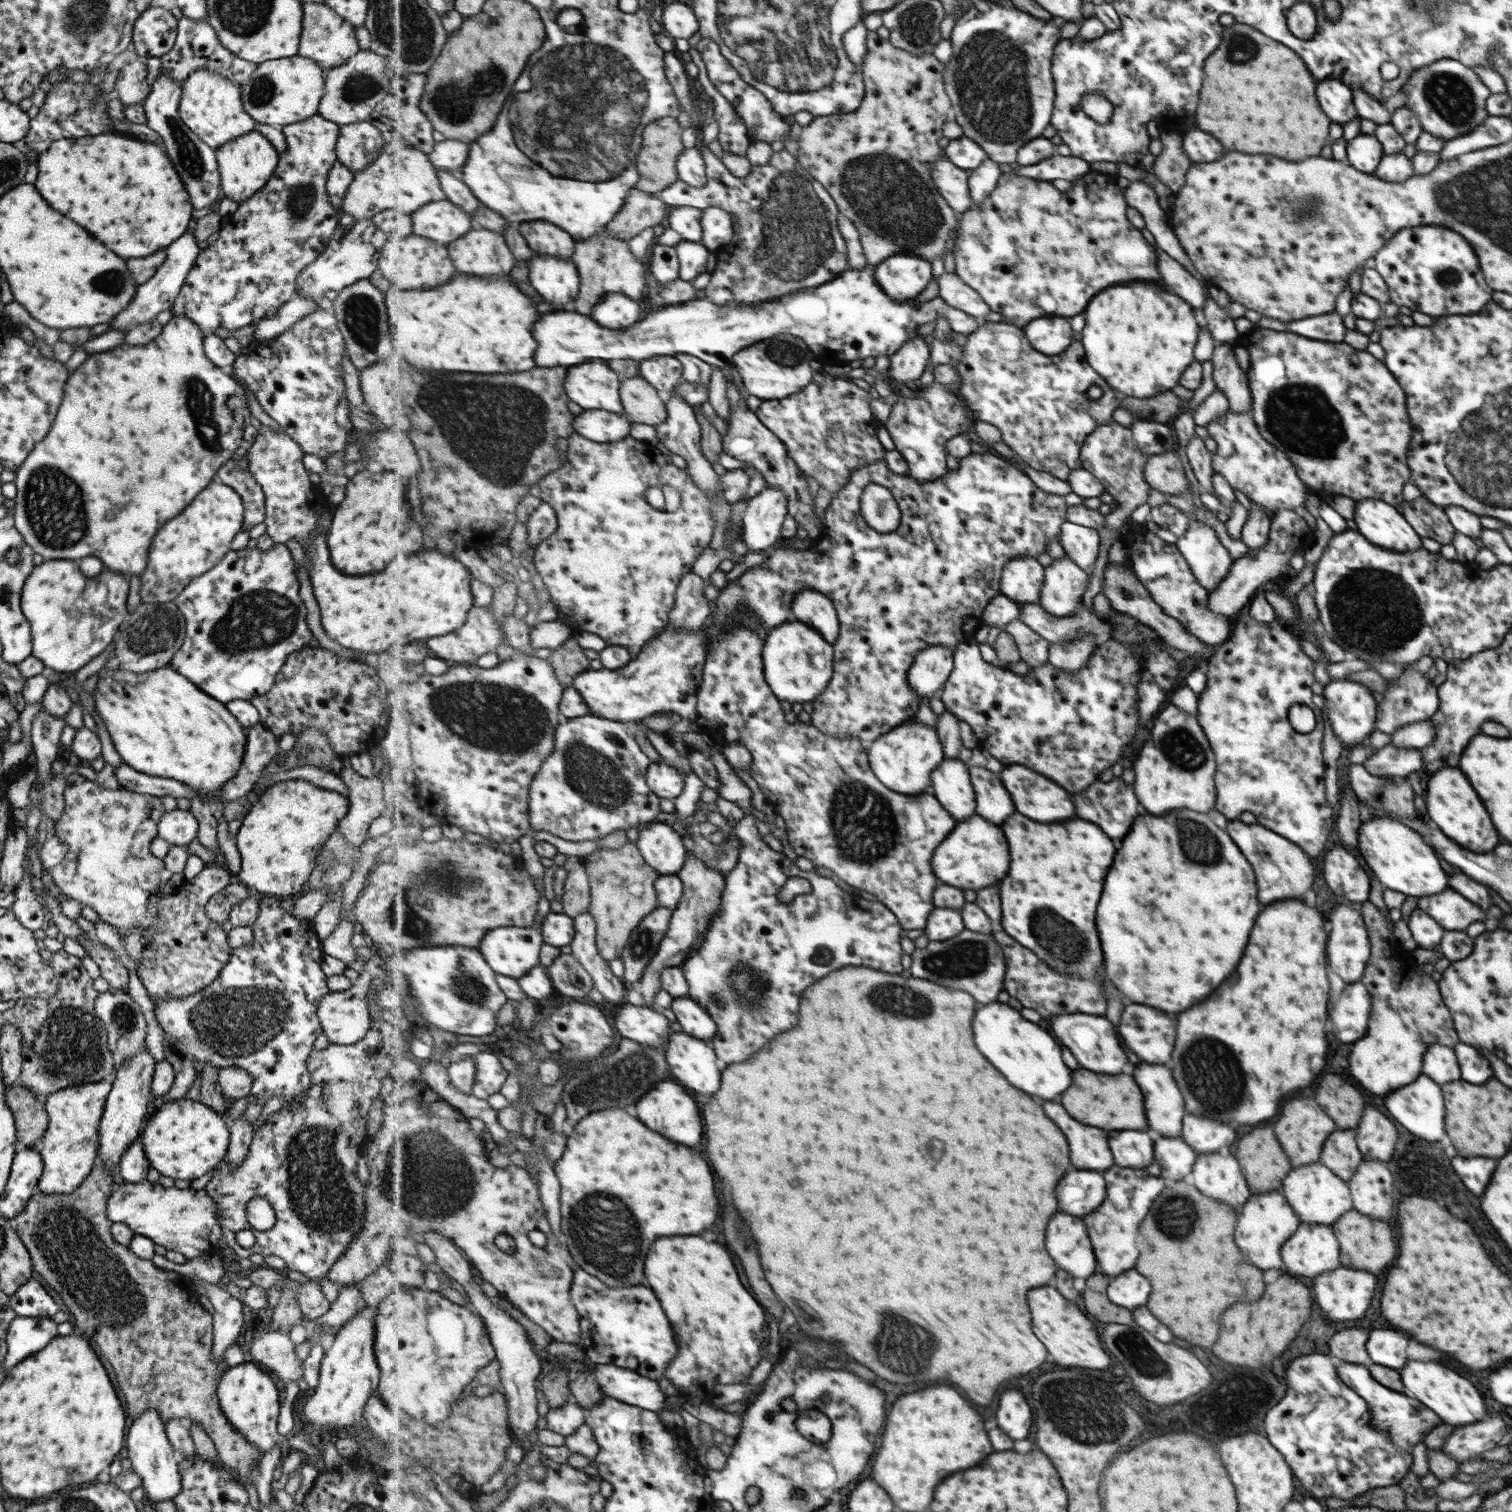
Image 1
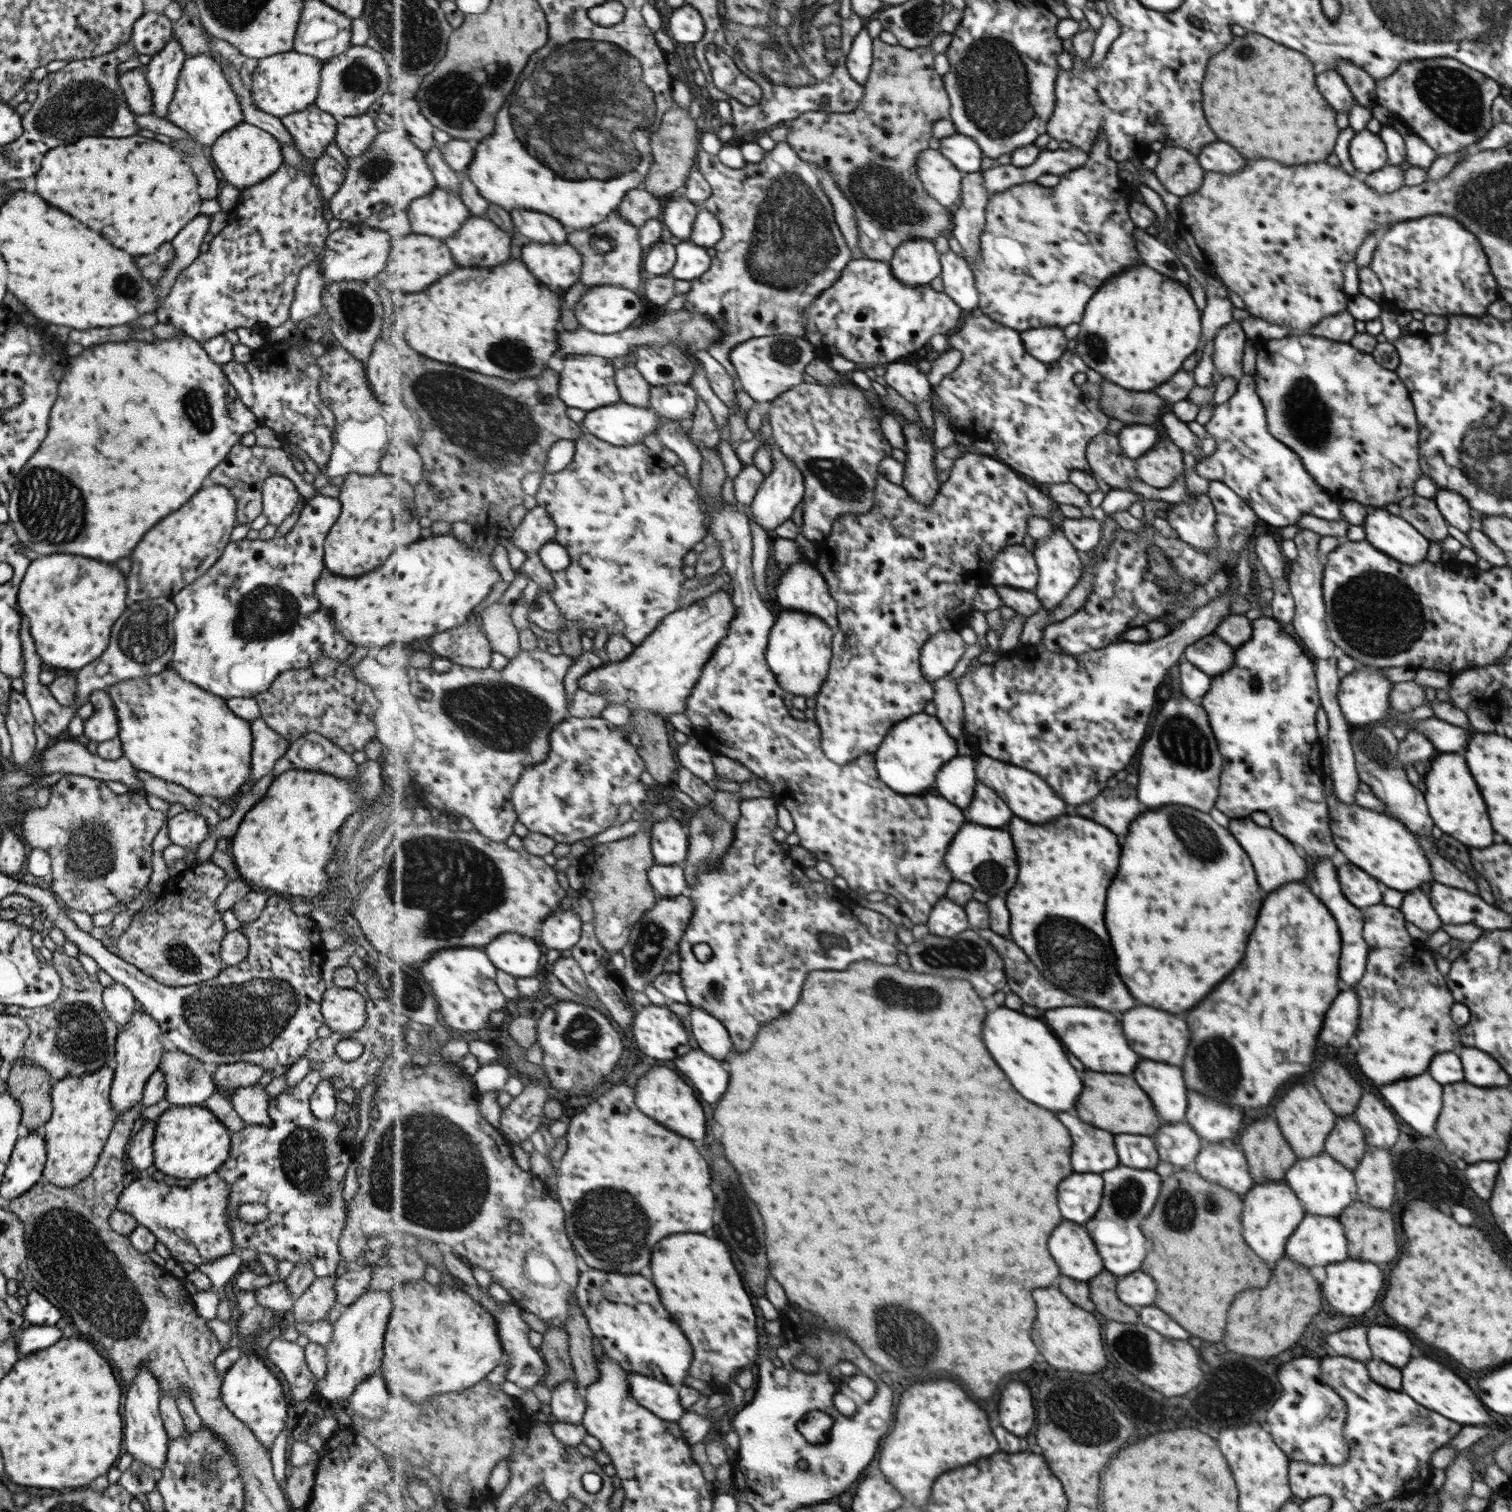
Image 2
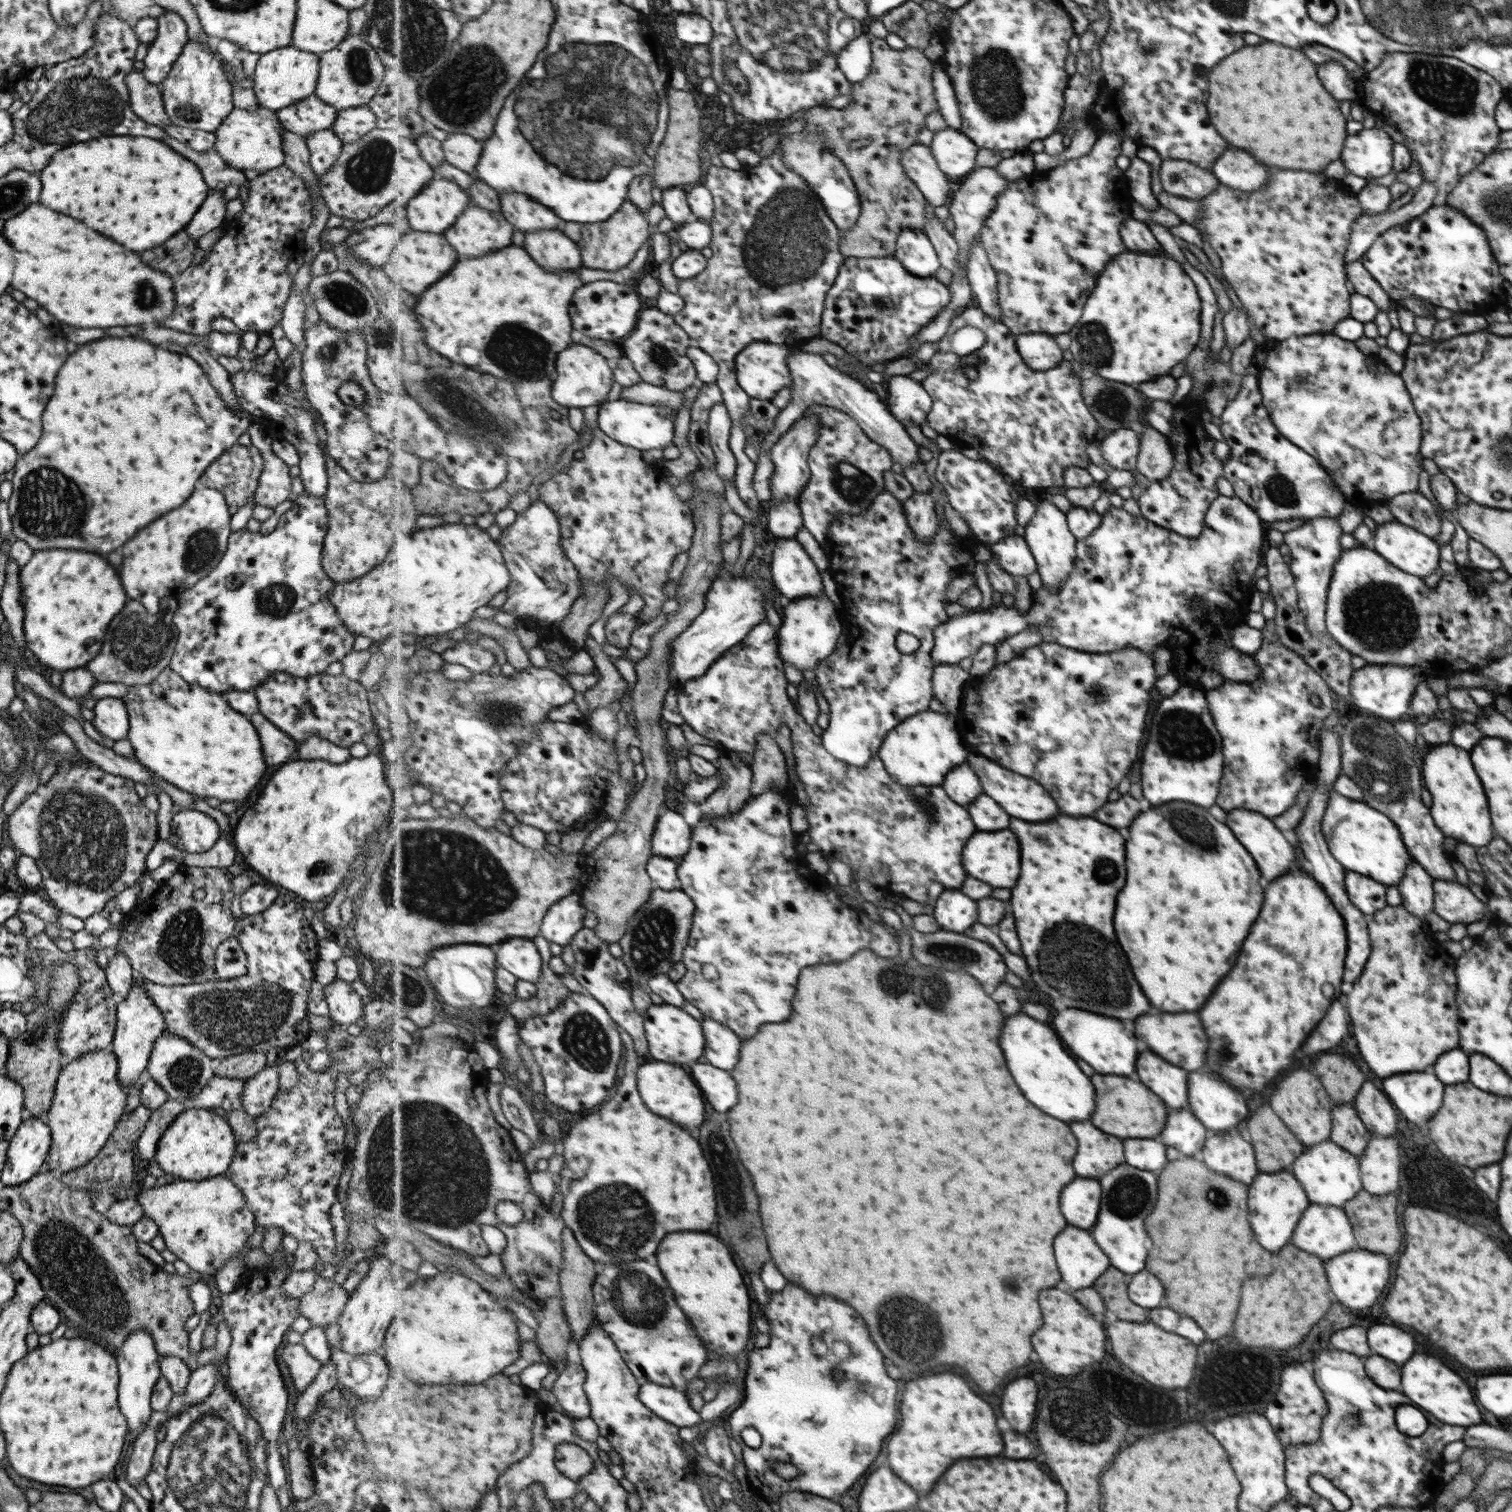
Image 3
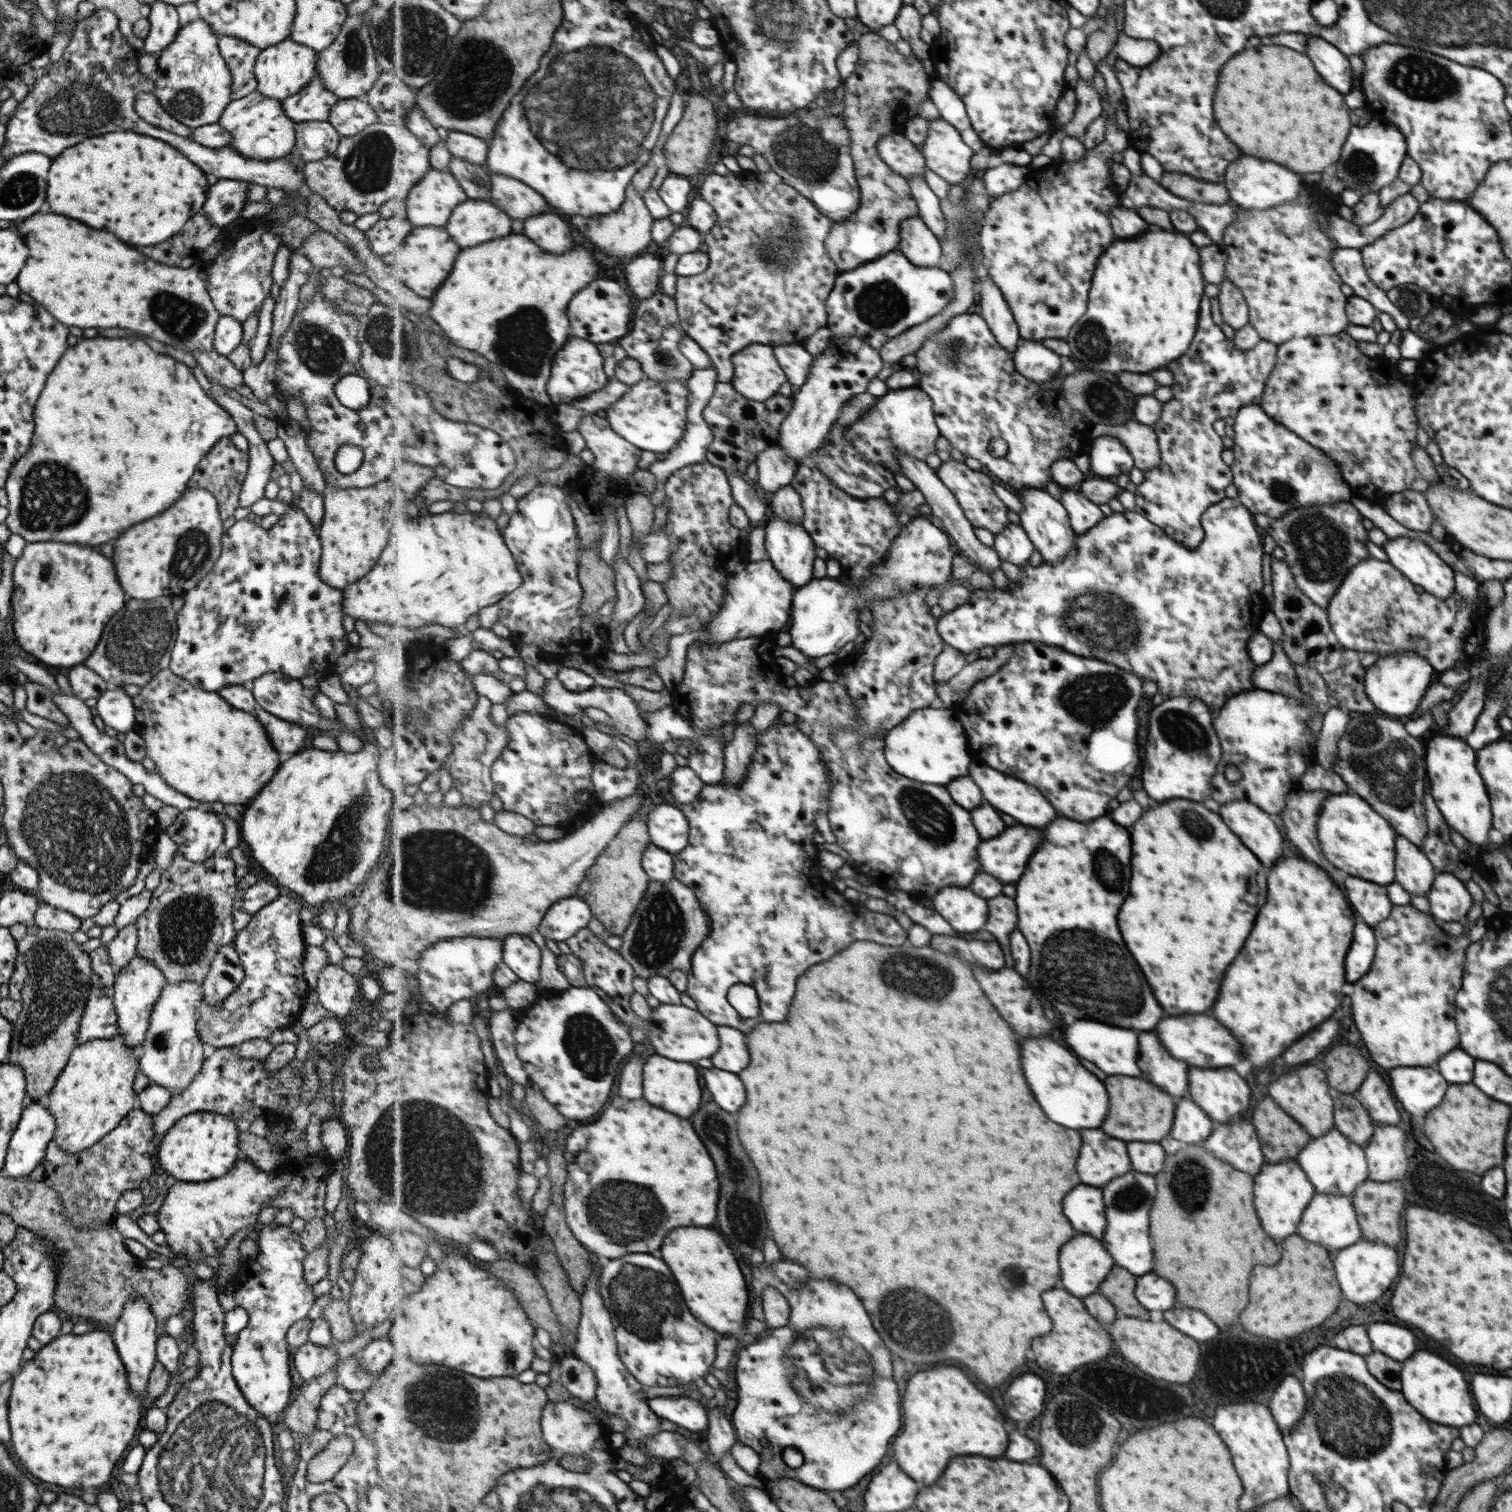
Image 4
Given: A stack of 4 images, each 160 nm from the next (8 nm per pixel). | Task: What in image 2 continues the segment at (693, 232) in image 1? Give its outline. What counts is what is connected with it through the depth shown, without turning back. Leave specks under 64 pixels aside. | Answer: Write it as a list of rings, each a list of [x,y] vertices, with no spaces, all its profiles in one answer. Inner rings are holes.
[[[669,197],[663,202],[664,224],[677,238],[688,240],[696,224],[696,218],[701,208],[696,203],[684,197]]]

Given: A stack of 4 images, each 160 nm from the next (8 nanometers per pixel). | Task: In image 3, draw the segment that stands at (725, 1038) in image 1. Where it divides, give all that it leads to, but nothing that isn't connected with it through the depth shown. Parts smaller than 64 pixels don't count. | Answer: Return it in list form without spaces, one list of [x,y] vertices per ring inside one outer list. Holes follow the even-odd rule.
[[[775,789],[767,790],[767,792],[761,796],[755,795],[751,797],[750,800],[743,806],[743,810],[741,812],[737,812],[737,814],[733,814],[733,816],[725,816],[725,818],[721,818],[721,820],[703,820],[703,822],[699,821],[695,826],[692,834],[692,849],[689,850],[689,853],[681,858],[678,866],[678,877],[680,878],[681,888],[696,902],[696,917],[693,922],[692,929],[692,937],[689,937],[688,947],[684,952],[684,960],[683,964],[688,968],[687,974],[682,978],[682,980],[678,983],[679,990],[684,994],[684,997],[687,1001],[692,1002],[694,1005],[697,1005],[697,1008],[700,1008],[705,1014],[706,1017],[712,1018],[729,1028],[732,1028],[743,1040],[750,1039],[751,1036],[755,1036],[757,1032],[759,1032],[759,1026],[763,1026],[763,1024],[767,1024],[767,1022],[785,1022],[789,1016],[791,1016],[791,1012],[793,1012],[793,998],[795,998],[795,994],[797,994],[797,980],[799,980],[799,974],[801,974],[801,970],[803,968],[807,968],[807,966],[813,966],[813,964],[821,964],[821,962],[843,962],[843,960],[849,960],[851,956],[855,956],[855,954],[861,952],[863,949],[871,948],[873,952],[885,956],[887,958],[898,957],[899,954],[899,940],[897,940],[897,935],[891,934],[883,924],[879,926],[879,932],[875,931],[875,922],[869,920],[869,916],[862,911],[861,908],[854,906],[849,903],[846,898],[842,897],[833,886],[829,886],[825,883],[823,877],[814,871],[811,871],[809,867],[807,867],[807,861],[804,857],[802,857],[801,852],[797,852],[795,850],[795,842],[799,841],[800,833],[793,832],[793,828],[791,828],[791,804],[787,802],[787,798],[780,793],[781,791]]]

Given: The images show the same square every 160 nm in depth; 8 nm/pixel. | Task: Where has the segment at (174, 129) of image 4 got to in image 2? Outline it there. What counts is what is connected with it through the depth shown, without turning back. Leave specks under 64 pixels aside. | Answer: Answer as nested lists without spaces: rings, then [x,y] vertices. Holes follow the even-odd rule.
[[[142,68],[129,69],[118,75],[125,104],[134,114],[147,114],[151,107],[151,91],[144,79]]]

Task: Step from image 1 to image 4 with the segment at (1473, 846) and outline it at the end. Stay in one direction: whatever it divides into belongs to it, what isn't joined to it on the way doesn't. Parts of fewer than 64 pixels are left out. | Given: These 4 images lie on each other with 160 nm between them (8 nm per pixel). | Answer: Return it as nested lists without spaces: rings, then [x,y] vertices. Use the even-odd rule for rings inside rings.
[[[1437,735],[1428,741],[1425,766],[1428,767],[1429,790],[1441,818],[1470,844],[1485,844],[1491,814],[1485,786],[1475,770],[1475,752],[1463,740],[1447,735]]]

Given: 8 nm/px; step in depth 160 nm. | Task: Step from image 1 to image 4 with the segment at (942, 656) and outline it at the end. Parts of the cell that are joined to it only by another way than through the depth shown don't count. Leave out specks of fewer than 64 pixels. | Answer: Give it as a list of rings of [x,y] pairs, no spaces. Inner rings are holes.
[[[1225,497],[1225,502],[1216,502],[1217,506],[1208,506],[1209,514],[1205,518],[1200,518],[1200,525],[1205,526],[1205,542],[1201,541],[1197,548],[1189,549],[1180,541],[1169,537],[1161,527],[1156,523],[1149,522],[1138,511],[1125,511],[1118,513],[1112,512],[1109,516],[1104,516],[1099,524],[1094,525],[1088,531],[1081,534],[1075,534],[1075,542],[1069,550],[1069,554],[1061,561],[1054,563],[1041,562],[1037,566],[1027,563],[1022,567],[1023,576],[1019,582],[1010,581],[1009,587],[1004,590],[1001,588],[991,588],[991,590],[975,590],[969,600],[955,610],[946,612],[938,619],[938,630],[945,643],[953,645],[962,653],[971,654],[978,652],[981,648],[992,646],[999,648],[1002,645],[1013,644],[1022,641],[1044,642],[1054,647],[1061,647],[1071,654],[1083,656],[1085,658],[1100,659],[1101,661],[1112,663],[1123,670],[1132,671],[1140,680],[1150,680],[1157,685],[1159,694],[1164,699],[1172,696],[1191,696],[1199,698],[1201,702],[1211,711],[1211,714],[1217,714],[1217,710],[1223,706],[1223,702],[1229,696],[1235,696],[1243,690],[1251,690],[1255,686],[1252,683],[1252,672],[1256,664],[1252,661],[1247,651],[1248,641],[1252,634],[1258,631],[1258,626],[1262,616],[1267,612],[1267,603],[1261,595],[1261,542],[1259,534],[1255,530],[1251,514],[1237,498]]]

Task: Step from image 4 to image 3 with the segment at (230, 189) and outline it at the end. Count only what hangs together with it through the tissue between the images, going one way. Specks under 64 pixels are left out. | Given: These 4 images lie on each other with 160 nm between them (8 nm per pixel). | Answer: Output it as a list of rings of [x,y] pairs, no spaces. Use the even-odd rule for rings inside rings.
[[[211,189],[204,201],[199,205],[197,212],[187,224],[187,234],[192,240],[197,240],[212,228],[219,227],[225,214],[226,200],[221,196],[223,190]]]

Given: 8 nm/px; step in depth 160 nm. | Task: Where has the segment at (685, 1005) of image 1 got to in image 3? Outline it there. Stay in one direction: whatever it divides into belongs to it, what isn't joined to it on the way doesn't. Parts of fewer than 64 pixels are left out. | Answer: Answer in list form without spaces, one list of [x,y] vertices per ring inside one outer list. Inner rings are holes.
[[[706,1017],[702,1020],[707,1045],[704,1057],[709,1064],[723,1070],[733,1070],[739,1064],[741,1054],[741,1038],[732,1028]]]

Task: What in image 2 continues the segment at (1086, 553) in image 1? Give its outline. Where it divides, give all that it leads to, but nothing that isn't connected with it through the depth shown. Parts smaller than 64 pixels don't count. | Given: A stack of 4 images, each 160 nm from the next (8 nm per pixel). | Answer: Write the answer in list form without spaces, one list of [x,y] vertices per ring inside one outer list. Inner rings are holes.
[[[1090,515],[1078,519],[1064,517],[1060,527],[1081,557],[1100,542],[1100,522]]]

